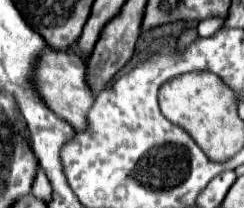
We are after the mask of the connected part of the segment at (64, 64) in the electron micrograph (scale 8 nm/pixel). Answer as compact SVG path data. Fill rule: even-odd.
M46 49L42 53L36 67L36 87L40 89L42 99L48 103L48 107L52 107L52 111L58 117L72 123L76 131L82 131L88 127L88 111L92 109L92 103L96 101L96 95L88 87L86 73L88 73L86 65L84 61L80 61L76 53L52 51L52 49Z

